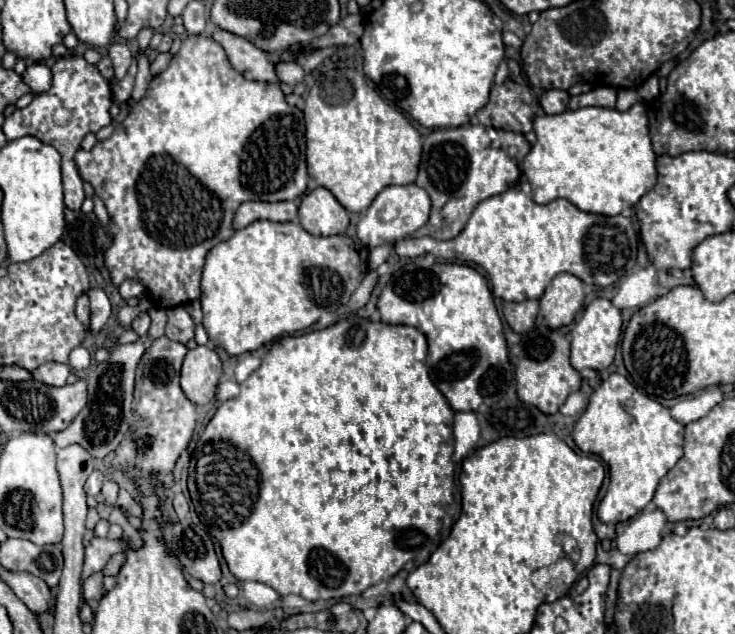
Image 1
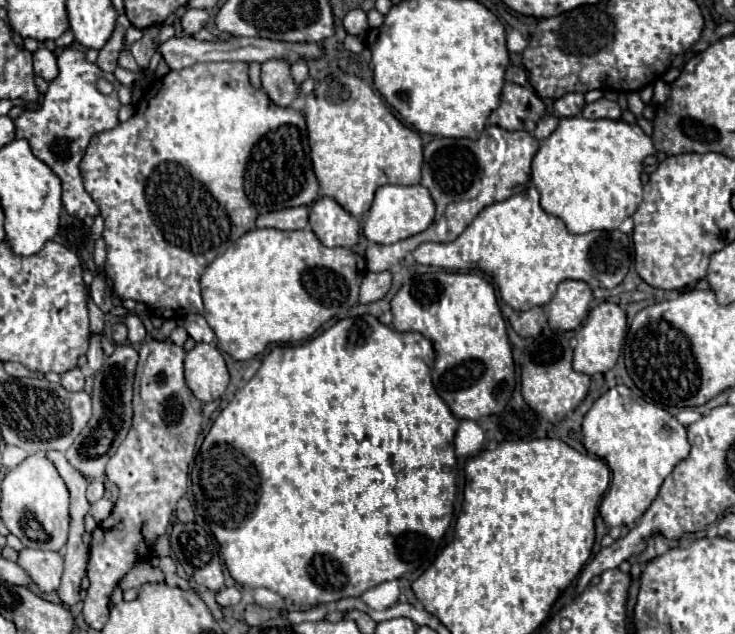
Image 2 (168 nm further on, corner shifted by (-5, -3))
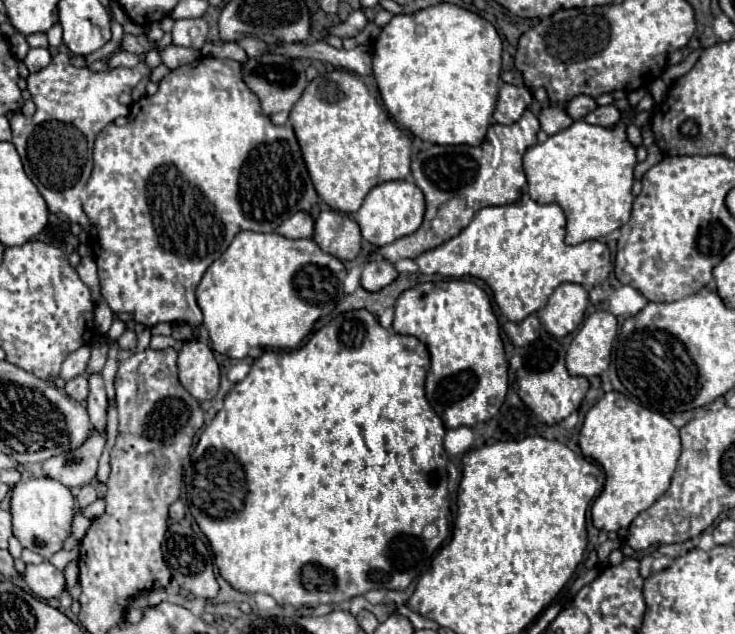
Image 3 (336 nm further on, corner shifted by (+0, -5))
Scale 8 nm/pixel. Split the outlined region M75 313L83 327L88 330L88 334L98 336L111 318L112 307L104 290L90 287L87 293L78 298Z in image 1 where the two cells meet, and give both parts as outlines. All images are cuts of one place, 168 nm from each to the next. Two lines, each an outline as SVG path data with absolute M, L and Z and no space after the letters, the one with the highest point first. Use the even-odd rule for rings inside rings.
M90 287L87 290L87 296L90 301L90 327L88 334L100 334L103 330L103 326L107 324L107 320L111 318L112 307L108 296L106 296L104 290L100 288Z
M87 293L82 294L82 296L78 298L75 313L78 317L78 320L80 320L80 322L82 323L83 327L88 330L90 327L91 310Z

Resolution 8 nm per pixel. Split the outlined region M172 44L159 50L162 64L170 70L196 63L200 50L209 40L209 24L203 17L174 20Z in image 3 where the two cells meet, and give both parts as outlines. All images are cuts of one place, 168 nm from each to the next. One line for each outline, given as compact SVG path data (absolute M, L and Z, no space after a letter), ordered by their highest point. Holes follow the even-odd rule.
M203 17L174 20L172 44L201 50L209 40L209 24Z
M168 45L163 50L159 50L162 58L162 64L170 70L177 69L182 65L189 65L196 63L201 58L200 50L194 50L178 45Z

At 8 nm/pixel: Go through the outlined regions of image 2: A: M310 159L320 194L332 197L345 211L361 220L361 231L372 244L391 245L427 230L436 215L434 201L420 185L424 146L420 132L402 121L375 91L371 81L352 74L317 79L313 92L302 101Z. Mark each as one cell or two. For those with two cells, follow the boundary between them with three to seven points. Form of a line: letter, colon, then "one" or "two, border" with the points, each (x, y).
A: two, border (419, 184), (383, 184), (374, 193), (372, 202), (362, 219)

